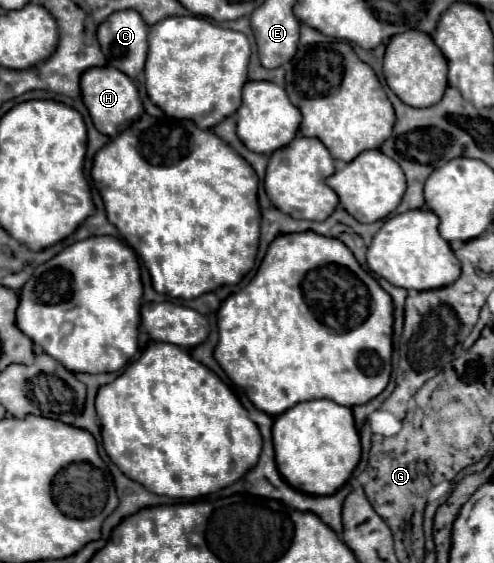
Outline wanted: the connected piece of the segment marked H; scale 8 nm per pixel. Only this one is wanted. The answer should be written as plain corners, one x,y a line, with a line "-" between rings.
110,65
84,71
80,79
80,89
82,89
84,105
88,107
90,117
94,121
94,127
108,137
116,137
128,121
134,121
144,113
134,81
126,73
120,73
118,69
112,69

